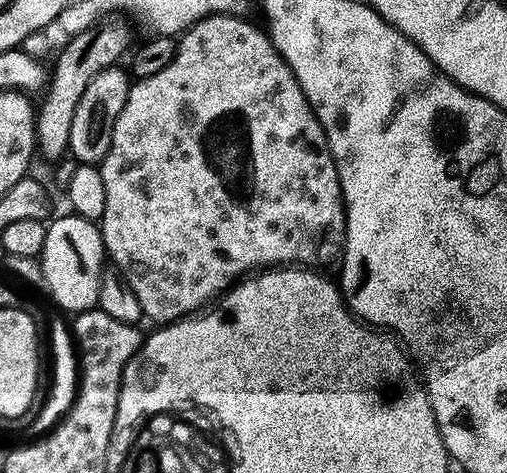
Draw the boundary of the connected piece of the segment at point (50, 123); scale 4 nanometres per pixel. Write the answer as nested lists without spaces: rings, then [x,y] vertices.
[[[102,20],[86,30],[79,30],[74,38],[53,59],[54,70],[49,71],[48,81],[41,95],[42,103],[37,103],[34,119],[34,136],[36,154],[40,159],[47,158],[51,164],[67,157],[70,149],[70,133],[72,132],[72,116],[76,112],[76,104],[80,96],[84,96],[84,88],[88,88],[88,80],[96,76],[96,72],[104,72],[106,66],[117,66],[123,60],[122,53],[131,49],[130,30],[122,22]]]

